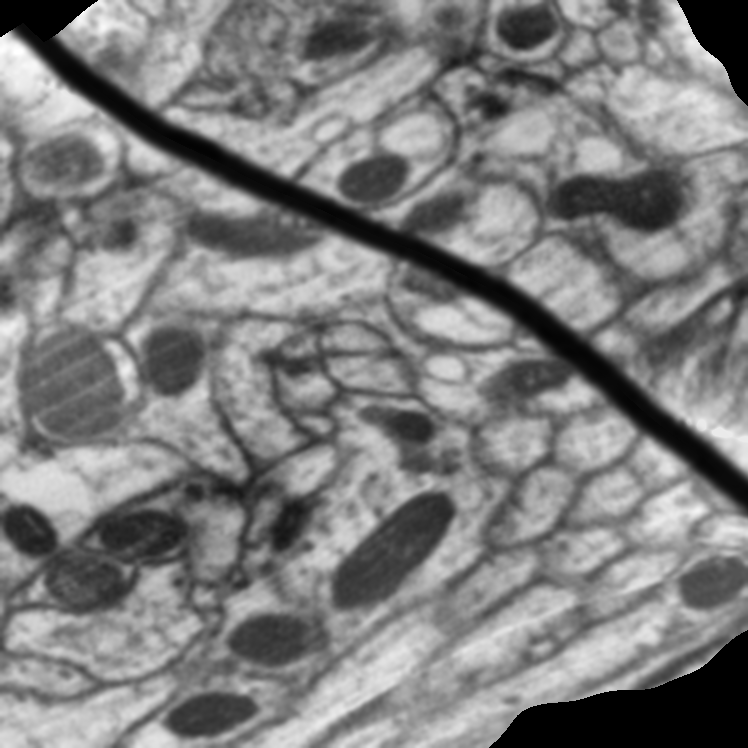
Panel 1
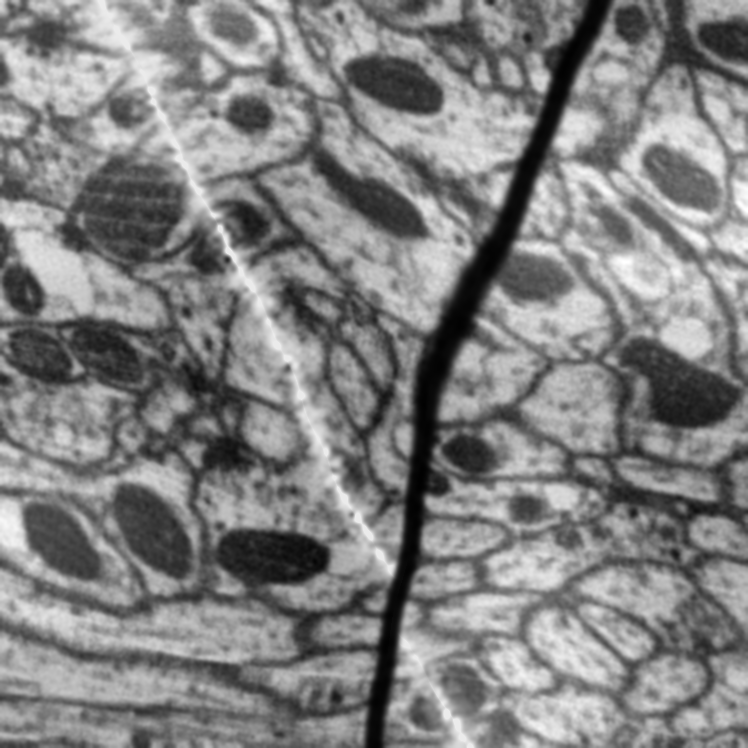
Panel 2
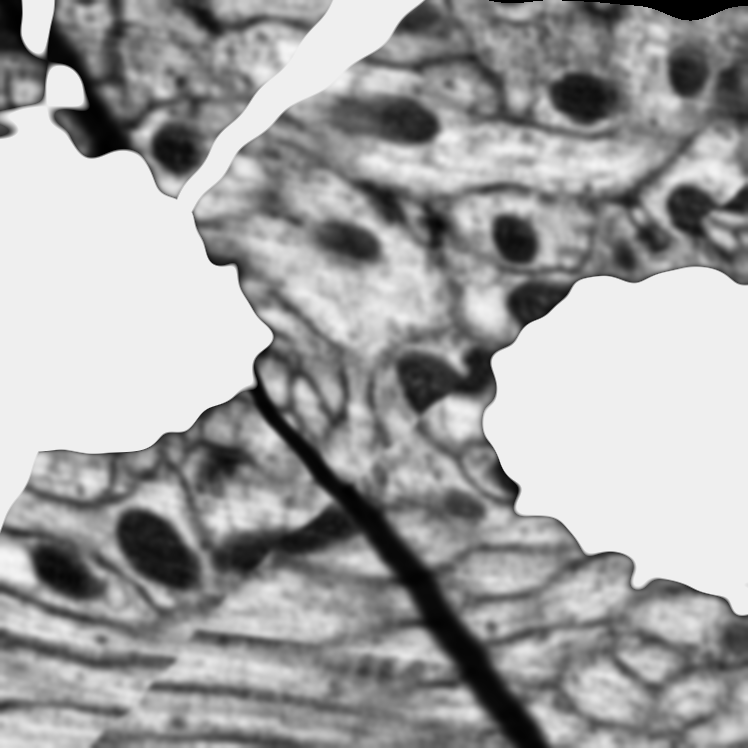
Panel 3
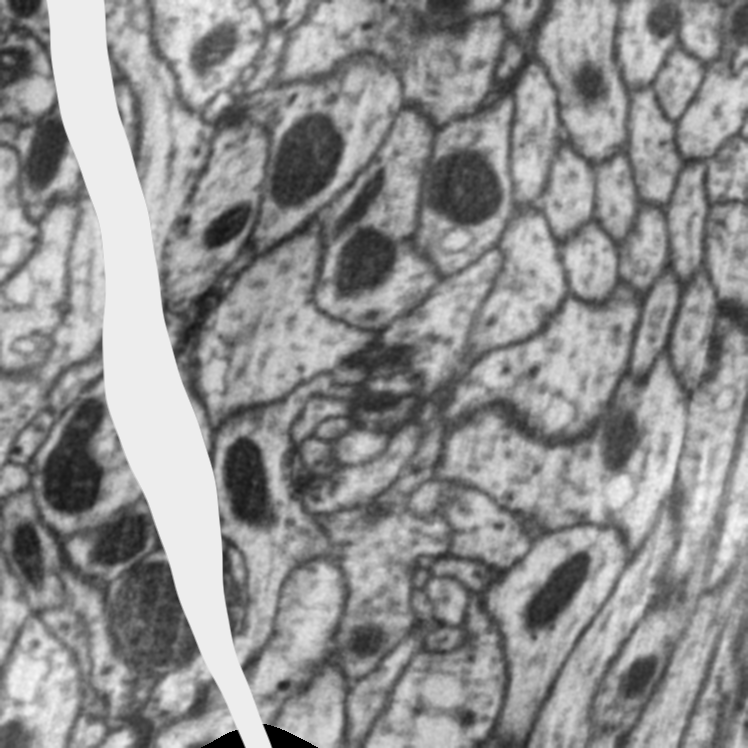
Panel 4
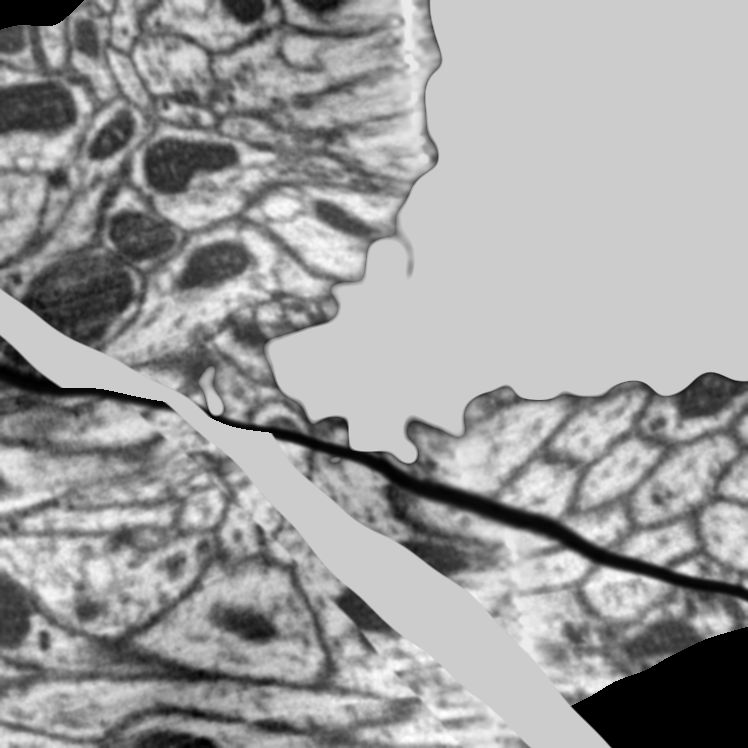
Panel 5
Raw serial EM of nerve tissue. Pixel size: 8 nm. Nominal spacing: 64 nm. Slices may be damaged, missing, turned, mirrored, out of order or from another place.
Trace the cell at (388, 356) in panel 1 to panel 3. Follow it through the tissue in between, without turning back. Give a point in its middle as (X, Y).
(306, 403)

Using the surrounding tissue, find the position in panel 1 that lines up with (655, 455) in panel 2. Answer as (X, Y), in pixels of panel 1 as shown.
(673, 268)

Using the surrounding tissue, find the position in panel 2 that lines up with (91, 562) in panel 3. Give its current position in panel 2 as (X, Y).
(86, 532)

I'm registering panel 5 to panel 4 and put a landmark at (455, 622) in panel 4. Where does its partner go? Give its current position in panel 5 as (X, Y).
(176, 536)

